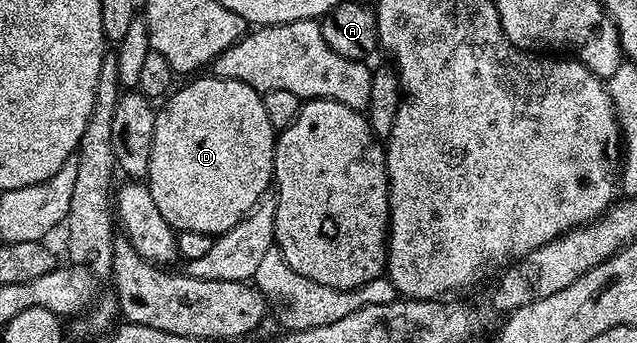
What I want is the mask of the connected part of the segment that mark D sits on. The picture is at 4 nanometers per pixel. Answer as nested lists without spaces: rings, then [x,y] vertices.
[[[206,76],[206,78],[194,77],[192,80],[194,82],[189,82],[185,87],[180,90],[180,88],[174,89],[172,93],[164,99],[163,105],[165,107],[160,107],[157,110],[157,119],[155,120],[155,132],[153,133],[153,147],[151,148],[151,168],[149,169],[149,177],[147,179],[147,185],[151,196],[155,200],[156,206],[159,207],[159,212],[163,212],[163,220],[172,226],[174,231],[180,232],[183,230],[190,230],[191,232],[203,232],[204,234],[212,234],[214,236],[219,234],[226,234],[231,228],[235,228],[235,224],[239,224],[239,220],[243,220],[247,216],[247,212],[251,212],[251,208],[261,196],[265,194],[266,191],[270,189],[271,183],[273,182],[273,147],[275,145],[275,131],[271,120],[267,120],[267,108],[265,107],[265,99],[262,95],[258,94],[255,88],[251,88],[247,84],[243,84],[239,80],[223,80],[222,78],[214,78],[212,76]]]

